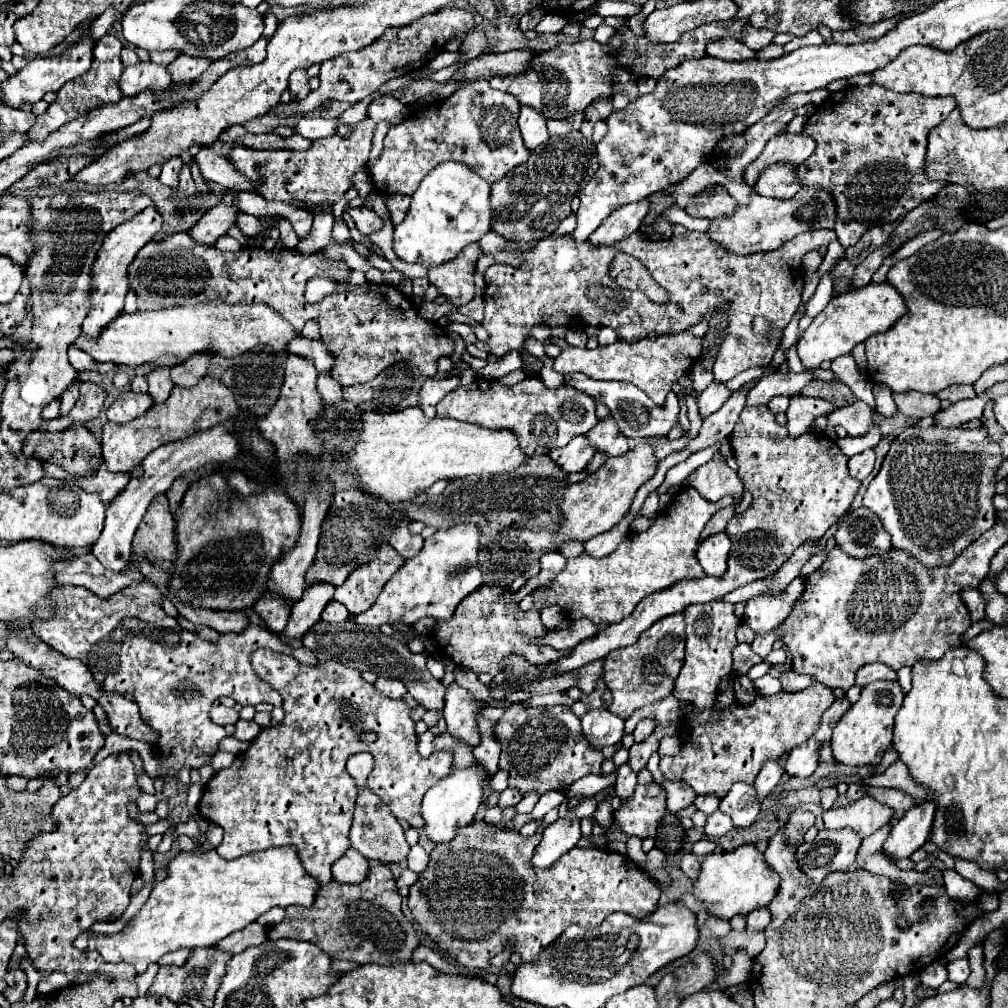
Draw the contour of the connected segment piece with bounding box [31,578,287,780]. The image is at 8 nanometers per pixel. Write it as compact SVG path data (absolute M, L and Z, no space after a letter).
M135 582L135 586L127 586L127 590L121 590L119 594L113 594L111 598L99 598L97 594L91 594L91 590L81 586L59 586L57 590L51 590L47 594L53 600L53 612L49 618L41 618L33 612L31 614L31 628L35 634L49 644L51 648L63 652L67 658L81 660L93 674L95 682L101 686L105 694L123 694L133 696L133 700L139 706L141 718L155 728L159 734L157 750L161 754L161 770L159 778L167 778L171 770L175 774L183 764L189 764L191 768L199 768L203 764L209 764L209 758L217 752L217 744L223 736L227 736L223 726L217 726L209 718L211 704L221 696L231 696L241 706L255 706L259 702L269 702L273 706L281 706L281 696L277 690L273 690L267 682L263 682L255 670L251 668L251 654L257 648L269 648L273 652L287 652L287 644L283 644L275 634L261 626L247 626L241 634L223 634L219 642L211 644L197 634L191 634L179 626L179 622L165 614L161 602L163 594L159 588L153 586L153 582Z

